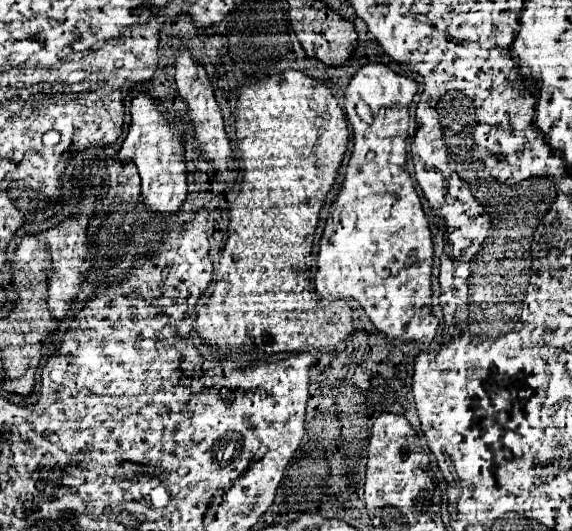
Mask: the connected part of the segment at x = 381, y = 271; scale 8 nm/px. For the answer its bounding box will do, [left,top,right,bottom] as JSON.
[316,63,438,343]

